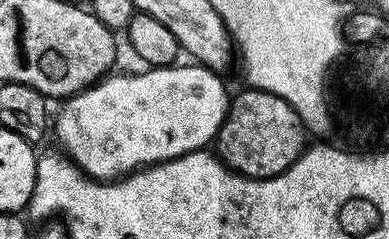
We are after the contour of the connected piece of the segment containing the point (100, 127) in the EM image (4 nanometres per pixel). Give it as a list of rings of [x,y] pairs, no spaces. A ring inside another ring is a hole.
[[[188,63],[168,68],[149,68],[134,76],[110,74],[90,88],[84,88],[77,95],[68,97],[62,103],[65,105],[61,113],[55,116],[55,132],[57,128],[57,140],[62,144],[60,147],[64,155],[86,176],[102,182],[112,182],[146,166],[162,164],[212,145],[218,130],[223,126],[225,115],[229,113],[231,92],[225,89],[221,81],[224,79],[218,73],[199,63]]]

